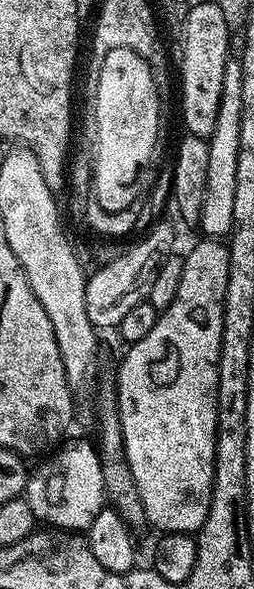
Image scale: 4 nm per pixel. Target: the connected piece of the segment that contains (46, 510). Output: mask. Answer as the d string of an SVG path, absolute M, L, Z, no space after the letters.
M66 440L45 459L37 470L29 473L29 481L25 484L23 496L29 502L31 511L37 516L38 522L46 521L46 526L66 531L88 530L95 515L99 515L106 504L101 463L94 444L86 440L83 445L73 445Z

